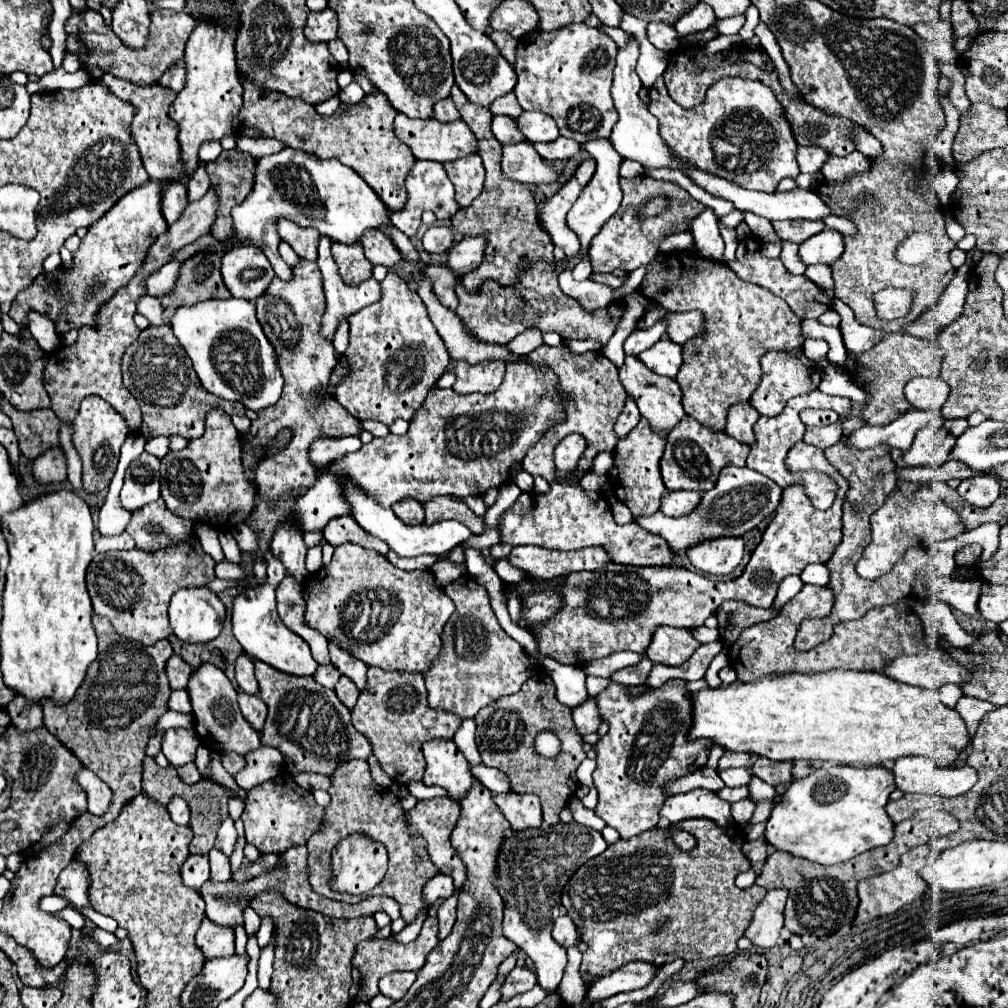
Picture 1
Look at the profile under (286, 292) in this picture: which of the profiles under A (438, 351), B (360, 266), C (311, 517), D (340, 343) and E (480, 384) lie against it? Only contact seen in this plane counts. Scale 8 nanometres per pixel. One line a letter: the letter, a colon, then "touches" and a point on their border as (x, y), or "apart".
A: touches (345, 408)
B: apart
C: touches (309, 488)
D: touches (334, 350)
E: apart

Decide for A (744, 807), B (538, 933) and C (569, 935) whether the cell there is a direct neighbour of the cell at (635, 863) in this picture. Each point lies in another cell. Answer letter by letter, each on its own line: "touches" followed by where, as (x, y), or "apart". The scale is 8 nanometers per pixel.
A: touches (739, 824)
B: touches (575, 872)
C: touches (573, 923)

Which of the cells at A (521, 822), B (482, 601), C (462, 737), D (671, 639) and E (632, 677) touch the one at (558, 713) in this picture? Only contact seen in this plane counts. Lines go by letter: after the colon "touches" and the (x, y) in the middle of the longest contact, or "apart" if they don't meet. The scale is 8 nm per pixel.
A: touches (536, 796)
B: touches (506, 695)
C: touches (475, 741)
D: apart
E: apart

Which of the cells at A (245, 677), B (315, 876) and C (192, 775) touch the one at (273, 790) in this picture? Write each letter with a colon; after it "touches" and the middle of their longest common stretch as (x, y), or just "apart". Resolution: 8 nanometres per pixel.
A: apart
B: touches (320, 827)
C: apart

